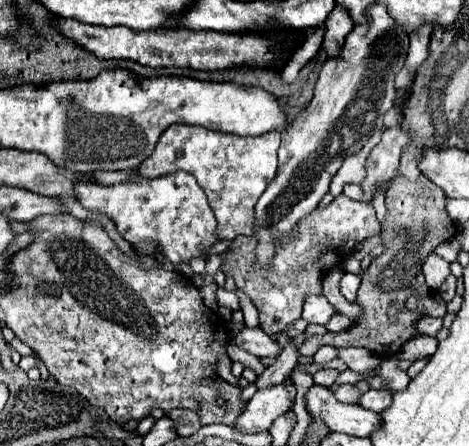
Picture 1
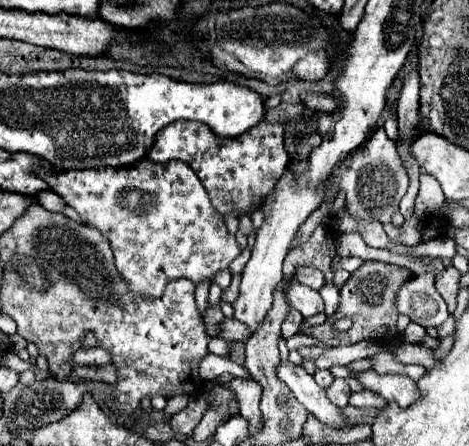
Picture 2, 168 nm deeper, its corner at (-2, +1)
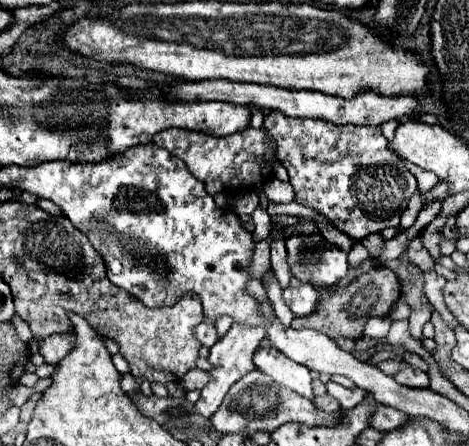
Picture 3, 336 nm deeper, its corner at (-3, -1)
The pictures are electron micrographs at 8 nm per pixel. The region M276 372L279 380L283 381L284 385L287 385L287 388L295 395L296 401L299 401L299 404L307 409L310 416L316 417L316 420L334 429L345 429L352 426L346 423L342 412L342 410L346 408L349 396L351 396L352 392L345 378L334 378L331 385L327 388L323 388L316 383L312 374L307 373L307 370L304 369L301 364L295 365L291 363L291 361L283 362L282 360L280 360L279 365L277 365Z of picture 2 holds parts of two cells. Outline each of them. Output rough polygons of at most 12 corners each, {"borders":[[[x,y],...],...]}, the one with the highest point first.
{"borders":[[[280,360],[277,377],[324,425],[345,429],[342,408],[302,365]],[[345,378],[325,388],[331,404],[345,409],[352,389]]]}

